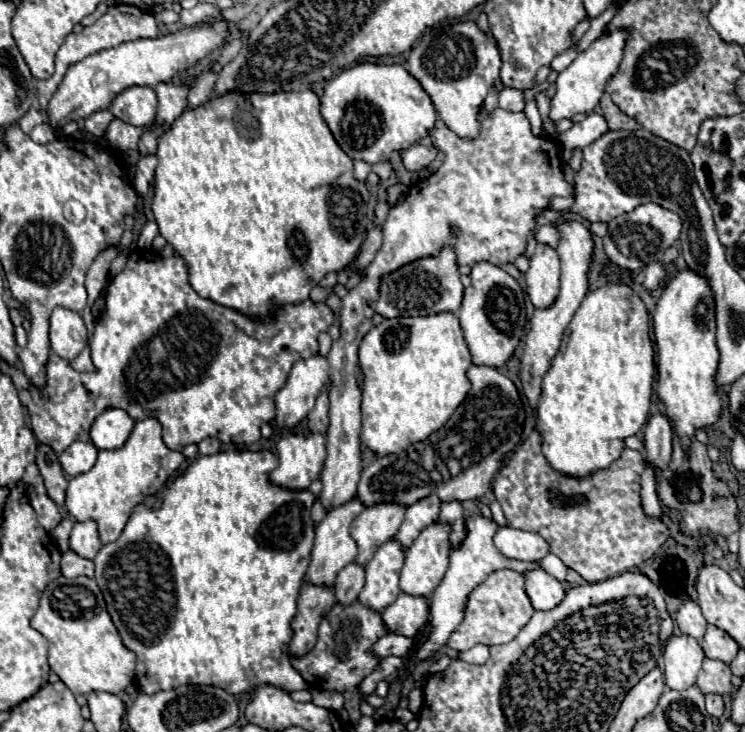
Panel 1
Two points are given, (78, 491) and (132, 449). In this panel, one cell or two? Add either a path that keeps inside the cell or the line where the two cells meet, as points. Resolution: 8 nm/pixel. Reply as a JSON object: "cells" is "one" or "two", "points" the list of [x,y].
{"cells":"one","points":[[101,469]]}

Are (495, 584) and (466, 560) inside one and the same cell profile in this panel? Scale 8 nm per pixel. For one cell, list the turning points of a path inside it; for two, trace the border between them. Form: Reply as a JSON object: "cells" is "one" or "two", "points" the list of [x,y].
{"cells":"two","points":[[459,625],[465,619],[467,598],[469,598],[470,593],[477,586],[480,586],[489,577],[489,574],[502,569],[511,569],[523,574]]}

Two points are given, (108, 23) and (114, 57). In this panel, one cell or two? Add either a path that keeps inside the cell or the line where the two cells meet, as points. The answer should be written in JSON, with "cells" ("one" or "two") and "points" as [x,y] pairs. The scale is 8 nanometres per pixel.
{"cells":"two","points":[[75,63],[84,60],[91,54],[95,54],[95,52],[116,48],[123,42],[132,42],[139,38],[151,38]]}

